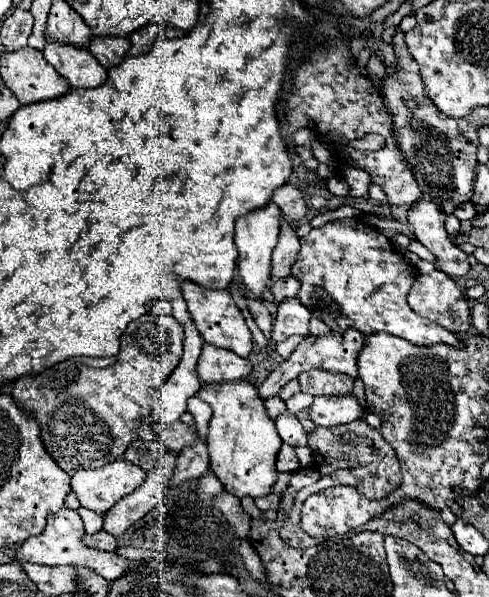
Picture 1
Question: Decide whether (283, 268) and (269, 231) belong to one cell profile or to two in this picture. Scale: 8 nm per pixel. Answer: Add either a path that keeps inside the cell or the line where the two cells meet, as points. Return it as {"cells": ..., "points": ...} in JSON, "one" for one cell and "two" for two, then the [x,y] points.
{"cells":"two","points":[[270,283],[270,273],[272,266],[270,261],[272,260],[272,253],[279,239],[281,218]]}

